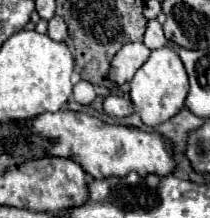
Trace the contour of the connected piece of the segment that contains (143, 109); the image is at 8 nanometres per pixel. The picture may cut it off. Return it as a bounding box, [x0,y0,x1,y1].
[130,47,188,127]

